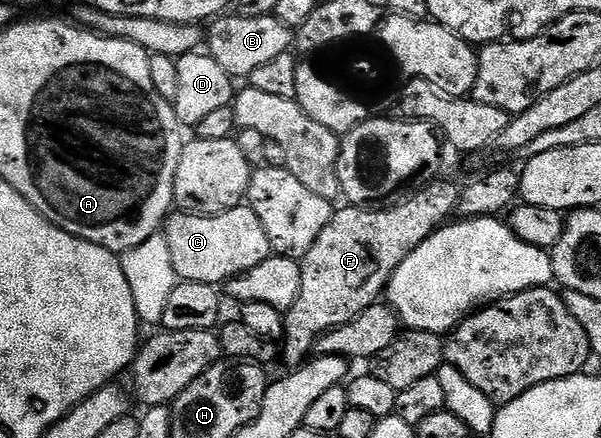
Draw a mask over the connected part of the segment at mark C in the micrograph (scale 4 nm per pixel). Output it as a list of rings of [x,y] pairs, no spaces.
[[[247,206],[215,214],[176,210],[164,221],[162,234],[166,238],[166,246],[170,246],[170,258],[174,261],[177,277],[190,282],[220,286],[273,255],[270,238],[266,238],[266,230],[262,230],[258,214]]]

